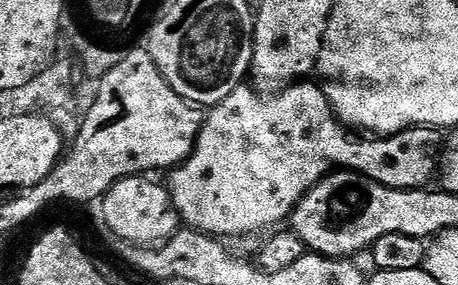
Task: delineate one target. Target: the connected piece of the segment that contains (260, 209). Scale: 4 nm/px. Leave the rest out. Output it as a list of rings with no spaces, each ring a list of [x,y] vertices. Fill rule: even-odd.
[[[312,82],[289,84],[271,94],[252,86],[241,86],[207,113],[194,150],[182,163],[171,169],[169,176],[172,177],[166,180],[166,187],[172,194],[172,204],[189,229],[207,232],[217,238],[252,238],[257,235],[255,232],[267,233],[280,226],[275,224],[283,220],[285,223],[300,205],[300,200],[333,170],[360,172],[366,178],[392,188],[423,189],[431,185],[428,183],[432,175],[433,180],[437,175],[442,153],[442,136],[437,129],[427,126],[408,128],[383,138],[357,134],[338,119],[332,103],[328,101],[327,91],[321,85],[319,88],[316,84],[308,83]]]

